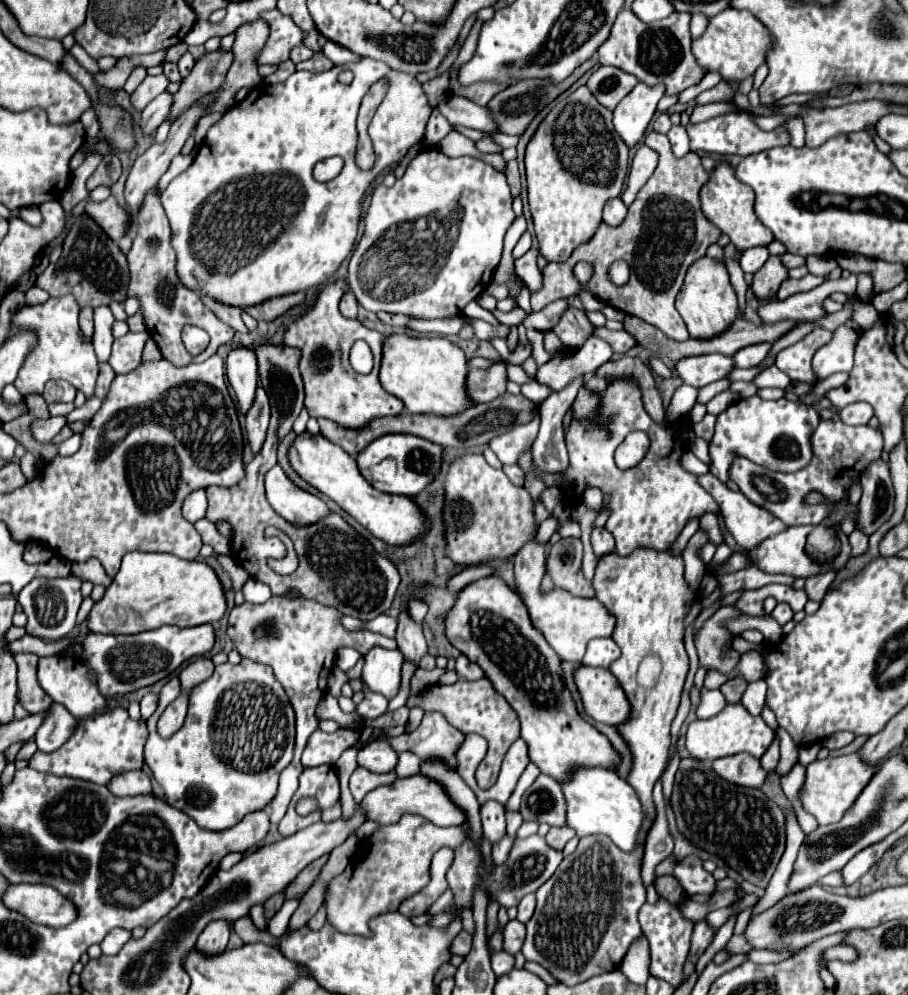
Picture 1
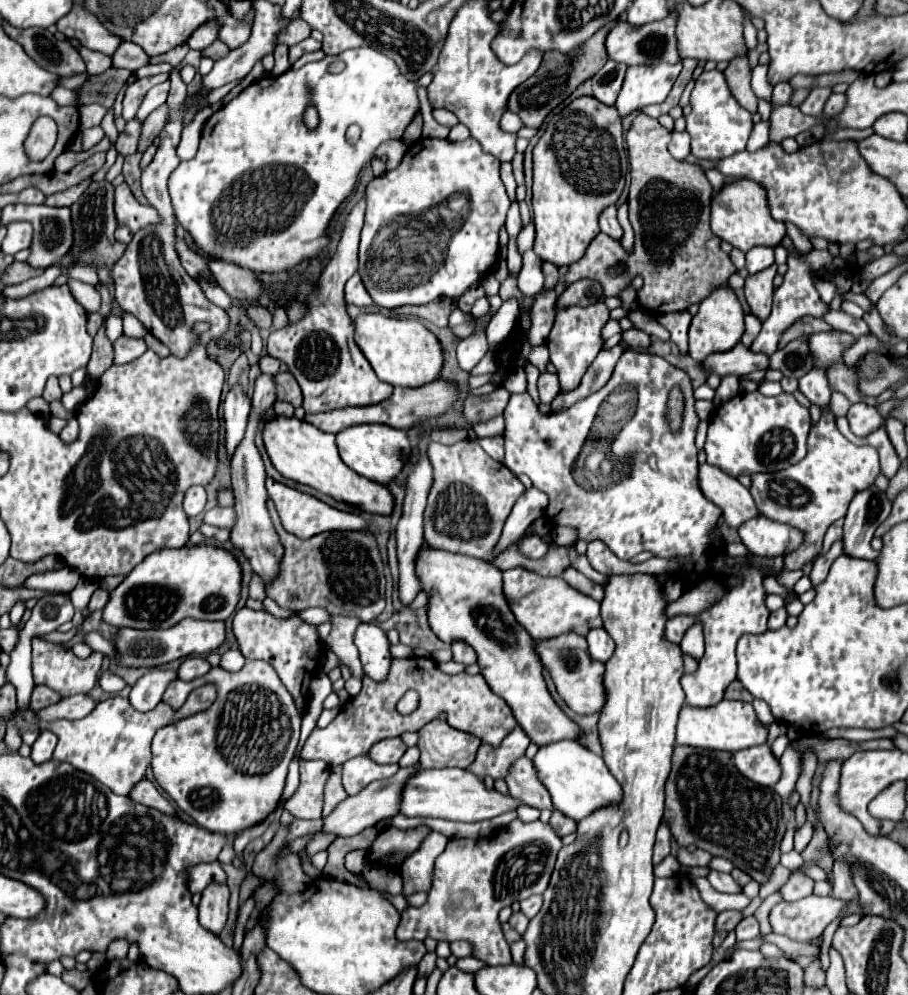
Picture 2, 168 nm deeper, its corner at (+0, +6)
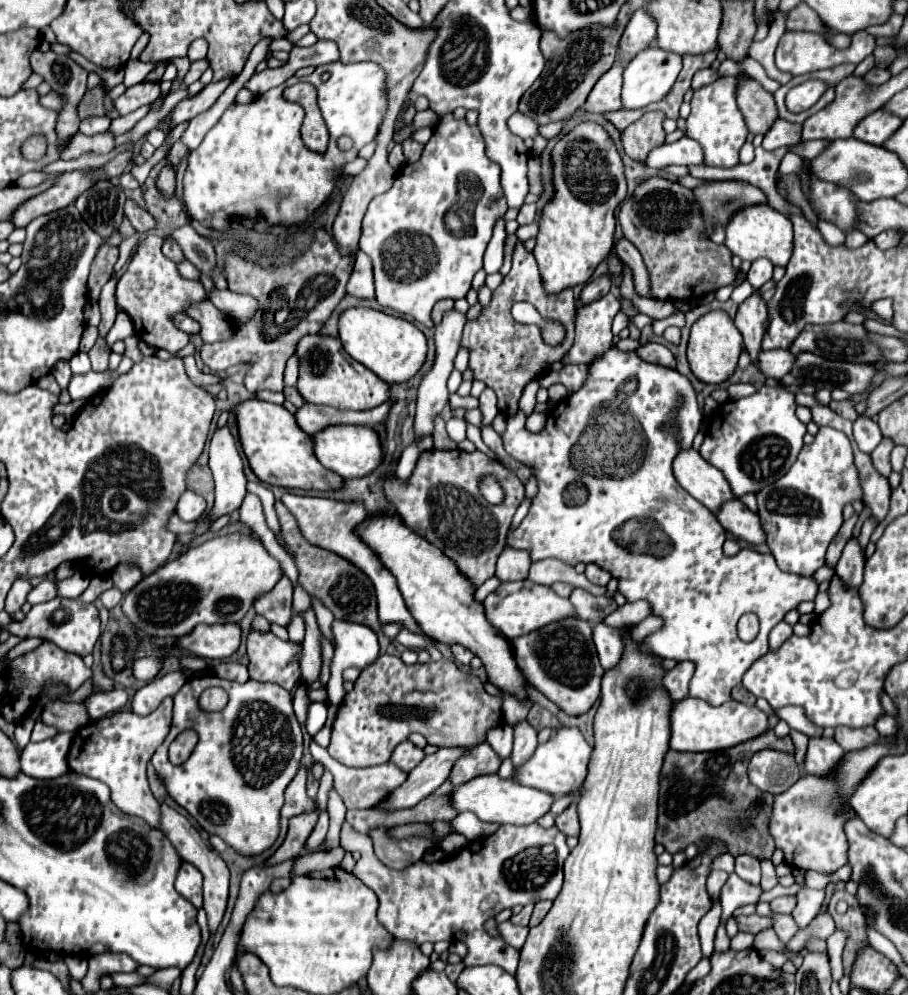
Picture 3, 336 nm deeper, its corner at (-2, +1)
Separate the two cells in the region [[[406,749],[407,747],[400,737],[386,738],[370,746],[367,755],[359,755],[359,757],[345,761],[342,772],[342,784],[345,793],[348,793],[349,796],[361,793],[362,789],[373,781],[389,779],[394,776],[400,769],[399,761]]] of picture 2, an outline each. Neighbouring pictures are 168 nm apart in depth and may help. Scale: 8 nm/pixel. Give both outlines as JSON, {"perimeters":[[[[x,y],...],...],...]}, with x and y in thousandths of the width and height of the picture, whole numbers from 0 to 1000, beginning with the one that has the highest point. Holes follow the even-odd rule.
{"perimeters":[[[[441,741],[425,742],[407,750],[404,759],[416,768],[439,768],[447,753]]],[[[395,759],[378,768],[377,788],[384,800],[398,797],[411,785],[428,783],[441,773],[439,768],[416,768],[405,759]]]]}

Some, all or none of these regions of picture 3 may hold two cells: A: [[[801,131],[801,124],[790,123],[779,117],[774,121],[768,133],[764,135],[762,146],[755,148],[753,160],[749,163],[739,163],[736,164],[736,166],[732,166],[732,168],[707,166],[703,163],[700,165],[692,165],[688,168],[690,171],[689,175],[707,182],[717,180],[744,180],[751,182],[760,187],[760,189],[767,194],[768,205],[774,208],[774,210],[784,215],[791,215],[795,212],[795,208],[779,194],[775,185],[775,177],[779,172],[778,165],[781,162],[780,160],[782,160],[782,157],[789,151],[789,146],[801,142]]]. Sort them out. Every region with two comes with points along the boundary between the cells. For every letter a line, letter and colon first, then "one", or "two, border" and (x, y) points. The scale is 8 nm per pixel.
A: two, border (760, 147), (769, 150), (782, 146), (788, 147)

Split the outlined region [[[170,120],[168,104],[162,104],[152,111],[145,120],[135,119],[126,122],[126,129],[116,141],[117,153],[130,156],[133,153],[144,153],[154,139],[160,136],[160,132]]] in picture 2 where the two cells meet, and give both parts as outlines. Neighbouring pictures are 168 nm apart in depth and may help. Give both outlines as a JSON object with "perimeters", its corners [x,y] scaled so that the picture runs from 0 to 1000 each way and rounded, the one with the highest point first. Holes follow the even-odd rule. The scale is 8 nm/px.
{"perimeters":[[[[185,105],[176,106],[176,108],[167,112],[163,118],[160,118],[152,153],[159,154],[159,152],[169,145],[170,140],[176,137],[176,133],[178,133],[181,127],[184,126],[185,121],[187,121]]],[[[149,120],[139,123],[139,130],[132,135],[128,142],[127,149],[129,154],[143,157],[152,153],[152,146],[155,142],[157,121]]]]}

